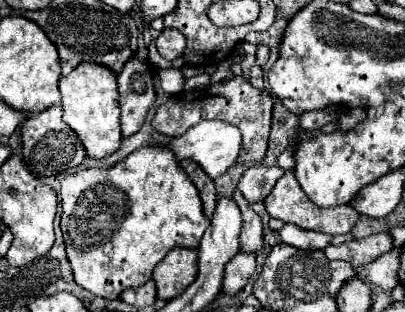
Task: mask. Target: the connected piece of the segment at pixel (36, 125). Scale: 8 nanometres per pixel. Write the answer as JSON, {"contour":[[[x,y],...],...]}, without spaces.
{"contour":[[[54,105],[52,109],[46,109],[34,117],[28,117],[22,127],[22,157],[26,167],[38,175],[38,177],[46,177],[46,175],[58,175],[58,173],[66,173],[68,169],[76,169],[82,159],[86,157],[84,145],[78,139],[78,135],[62,121],[62,107]]]}

